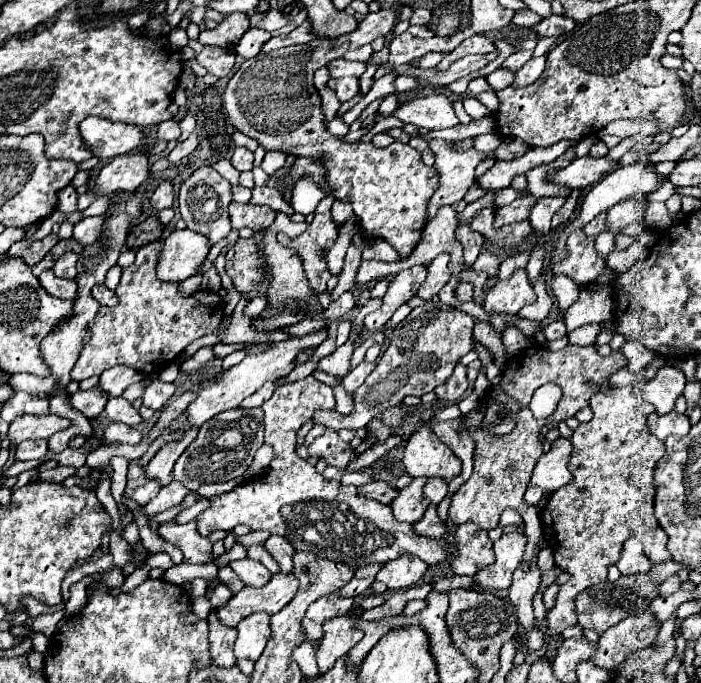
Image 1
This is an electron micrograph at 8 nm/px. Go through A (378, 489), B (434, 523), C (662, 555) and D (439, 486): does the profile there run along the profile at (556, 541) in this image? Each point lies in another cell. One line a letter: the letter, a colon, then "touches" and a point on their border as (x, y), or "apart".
A: apart
B: apart
C: touches (649, 530)
D: apart

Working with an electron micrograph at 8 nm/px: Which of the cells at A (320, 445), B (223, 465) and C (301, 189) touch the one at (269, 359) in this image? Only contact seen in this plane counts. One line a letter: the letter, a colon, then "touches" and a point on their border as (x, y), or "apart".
A: apart
B: touches (217, 414)
C: apart

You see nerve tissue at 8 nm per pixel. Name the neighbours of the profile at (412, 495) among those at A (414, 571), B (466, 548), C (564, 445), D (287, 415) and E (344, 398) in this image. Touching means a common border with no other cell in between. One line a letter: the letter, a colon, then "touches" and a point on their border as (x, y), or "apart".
A: apart
B: apart
C: apart
D: touches (397, 518)
E: apart

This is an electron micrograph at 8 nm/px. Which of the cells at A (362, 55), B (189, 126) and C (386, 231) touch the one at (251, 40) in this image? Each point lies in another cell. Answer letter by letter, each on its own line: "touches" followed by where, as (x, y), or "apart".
A: apart
B: apart
C: touches (252, 57)

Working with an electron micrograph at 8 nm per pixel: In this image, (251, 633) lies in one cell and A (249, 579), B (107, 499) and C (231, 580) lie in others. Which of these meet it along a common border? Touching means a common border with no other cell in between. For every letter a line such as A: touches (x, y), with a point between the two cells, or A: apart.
A: apart
B: apart
C: apart

